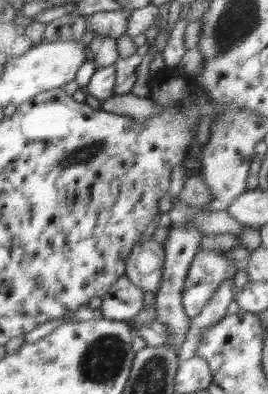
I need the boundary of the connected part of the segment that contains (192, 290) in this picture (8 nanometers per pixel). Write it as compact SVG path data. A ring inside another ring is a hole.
M199 250L192 260L190 270L183 286L182 305L184 313L191 319L200 314L200 311L206 306L206 303L212 298L214 293L218 292L220 285L228 279L234 277L238 267L236 260L232 260L227 252L215 252L213 250Z

